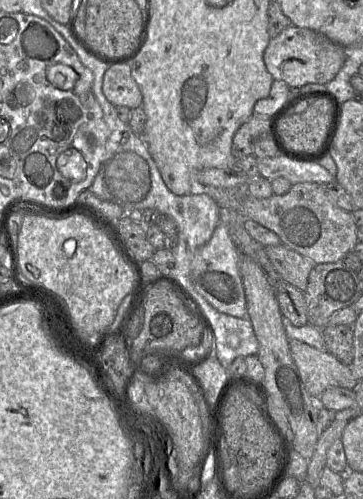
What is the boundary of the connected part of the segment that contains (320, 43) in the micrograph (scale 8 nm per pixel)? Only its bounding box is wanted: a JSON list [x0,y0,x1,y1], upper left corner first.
[263,25,345,89]

